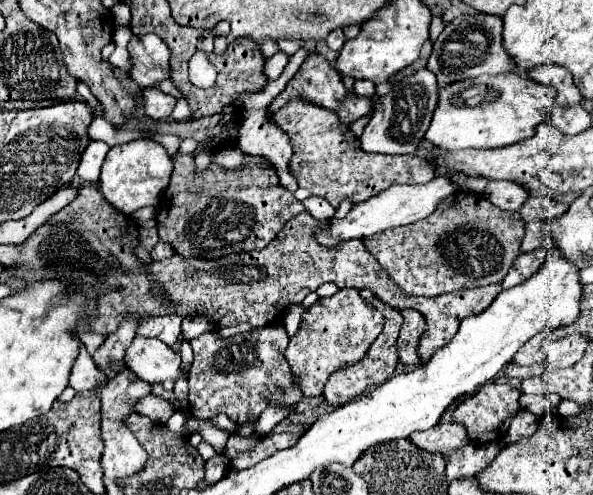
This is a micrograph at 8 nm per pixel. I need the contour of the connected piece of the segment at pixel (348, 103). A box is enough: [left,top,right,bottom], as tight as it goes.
[269,52,372,126]

